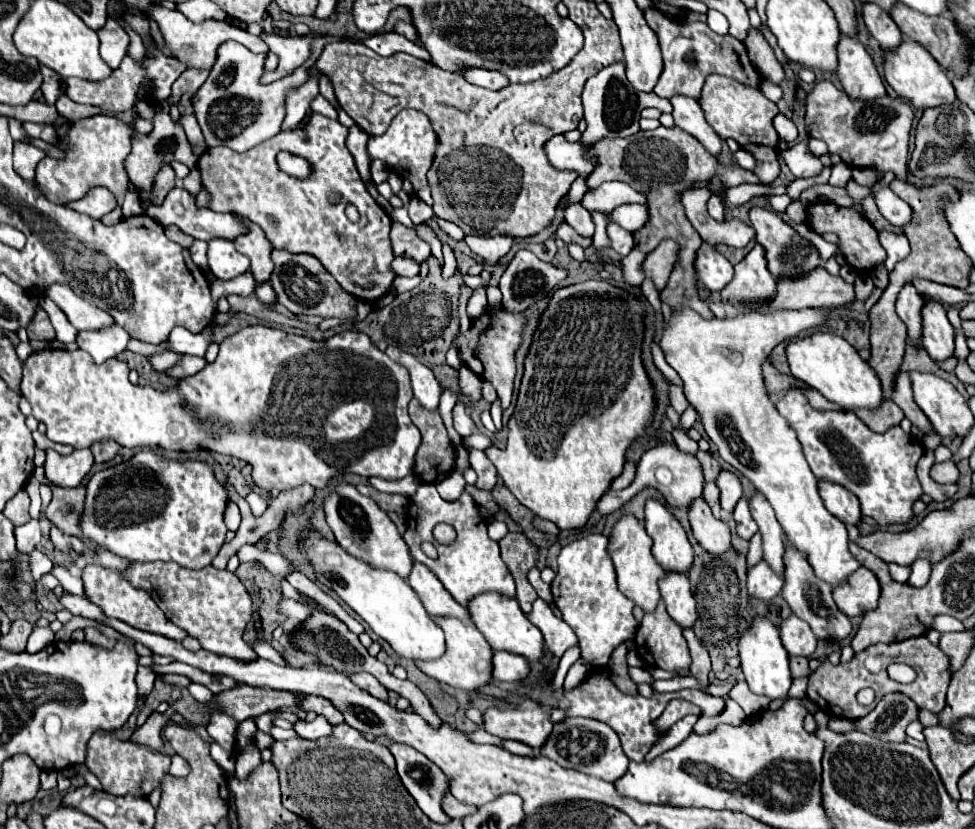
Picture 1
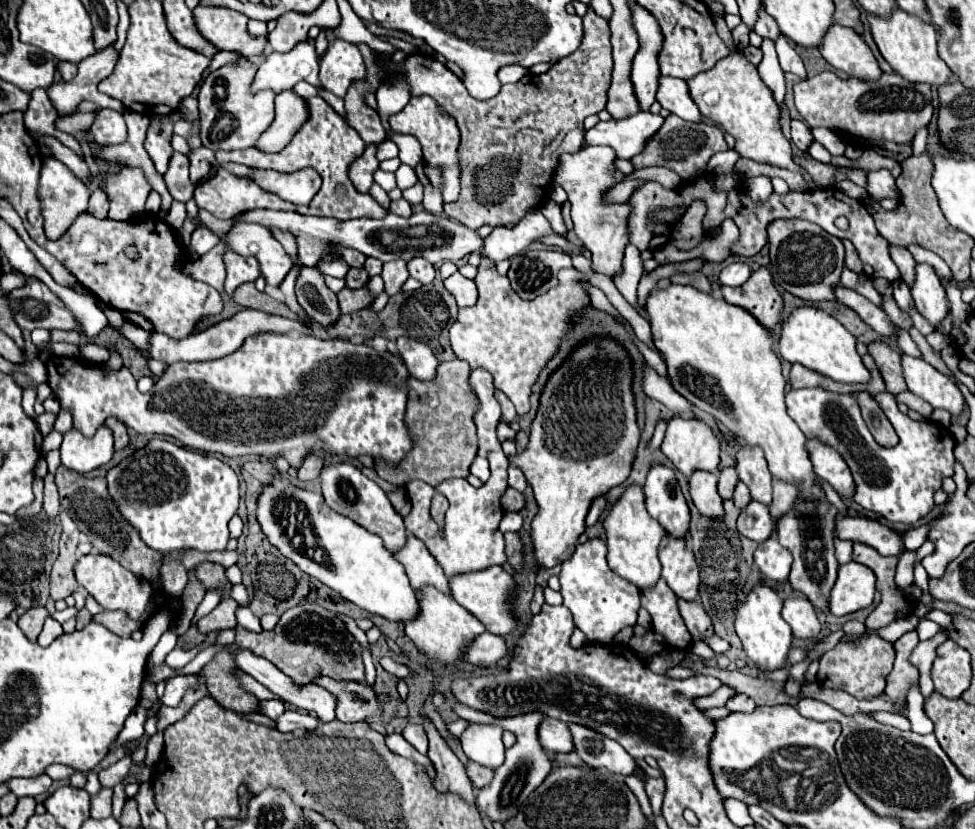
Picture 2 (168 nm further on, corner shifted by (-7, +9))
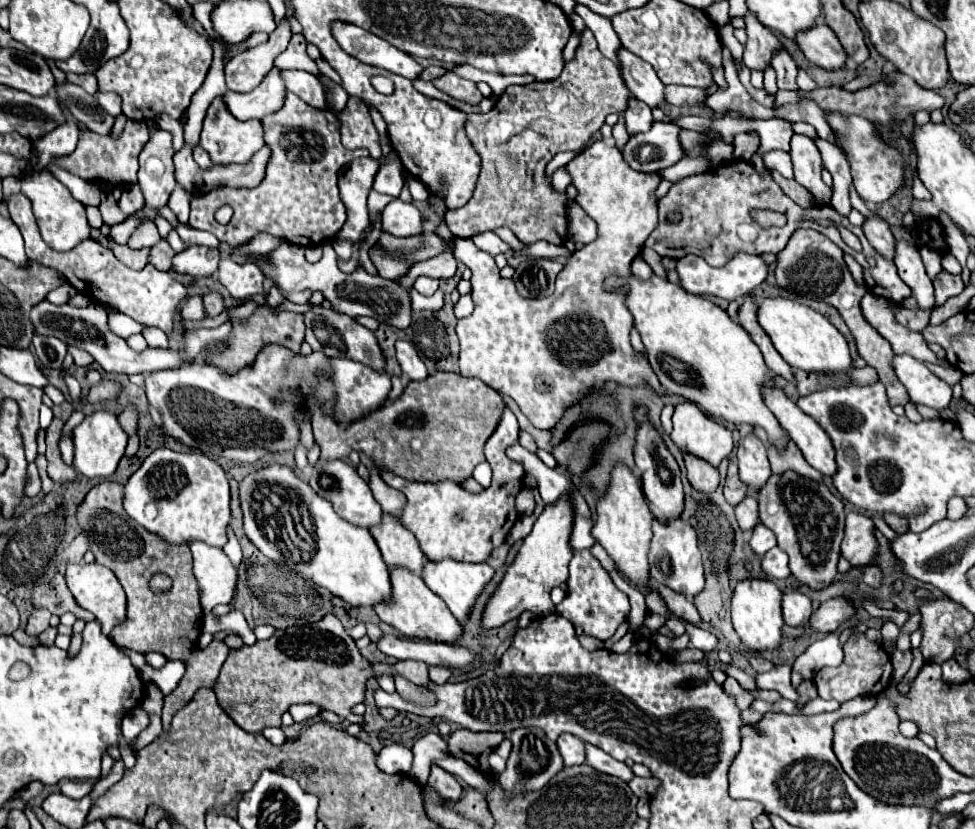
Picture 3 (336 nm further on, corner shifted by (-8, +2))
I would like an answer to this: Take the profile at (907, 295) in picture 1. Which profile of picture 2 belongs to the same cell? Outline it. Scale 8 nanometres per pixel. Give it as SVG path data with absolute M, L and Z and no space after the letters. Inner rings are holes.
M888 245L890 249L890 259L896 263L896 267L900 269L902 273L902 281L904 283L912 283L914 279L914 257L910 255L910 251L906 247L896 247L896 245Z

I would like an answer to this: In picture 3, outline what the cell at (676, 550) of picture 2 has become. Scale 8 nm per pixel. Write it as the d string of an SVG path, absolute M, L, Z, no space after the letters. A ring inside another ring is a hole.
M681 518L667 522L667 524L661 524L657 520L653 522L653 540L651 540L651 550L649 550L649 562L651 562L651 578L669 586L671 590L675 590L691 600L703 590L705 576L703 576L701 552L697 548L697 534Z

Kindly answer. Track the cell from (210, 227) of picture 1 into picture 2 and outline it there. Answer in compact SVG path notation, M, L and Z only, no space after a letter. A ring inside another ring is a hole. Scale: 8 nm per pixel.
M260 209L260 211L248 211L244 213L248 215L248 219L240 219L240 215L236 217L236 223L238 221L244 221L244 223L258 223L258 225L264 225L264 227L280 227L280 229L286 229L290 231L296 239L298 239L298 249L310 249L310 257L306 259L298 259L298 265L294 267L296 271L296 279L298 279L298 267L312 267L316 263L320 263L320 259L324 259L324 249L328 247L328 243L340 243L344 247L352 247L360 253L364 253L366 257L376 257L380 259L382 263L386 261L394 261L394 259L404 259L404 261L410 261L414 257L422 257L426 261L430 261L432 265L440 265L444 261L460 261L464 255L470 255L474 251L482 251L484 247L484 239L474 231L474 229L468 229L464 227L462 223L456 223L454 219L448 219L444 215L432 215L432 213L426 213L426 211L420 211L420 213L412 213L410 217L400 217L400 215L394 215L394 213L388 213L384 219L350 219L350 221L336 221L336 219L320 219L320 217L304 217L304 215L296 215L296 213L284 213L284 211L272 211L272 209Z

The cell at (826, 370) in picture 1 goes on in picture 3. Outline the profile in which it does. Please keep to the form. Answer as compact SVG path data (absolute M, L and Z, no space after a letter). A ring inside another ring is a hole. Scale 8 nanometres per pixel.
M769 298L759 304L757 320L769 334L773 346L785 362L805 372L849 372L853 370L853 358L849 354L843 334L819 312L785 298Z

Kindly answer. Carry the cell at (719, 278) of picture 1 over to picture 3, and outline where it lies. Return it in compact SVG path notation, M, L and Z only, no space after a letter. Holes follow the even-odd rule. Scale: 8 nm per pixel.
M687 254L677 260L677 272L681 278L681 286L691 294L715 294L725 300L737 300L737 298L753 292L767 278L767 264L763 264L763 260L759 256L737 254L725 266L713 268L703 258Z

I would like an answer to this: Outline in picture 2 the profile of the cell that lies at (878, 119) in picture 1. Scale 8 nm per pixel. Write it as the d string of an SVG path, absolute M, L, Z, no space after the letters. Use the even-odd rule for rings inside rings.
M824 71L794 85L794 103L802 119L810 127L828 127L850 137L858 145L868 145L870 139L888 139L908 143L916 131L932 119L932 87L928 83L906 81L898 73L880 75L876 81L856 77L840 79L832 71Z

